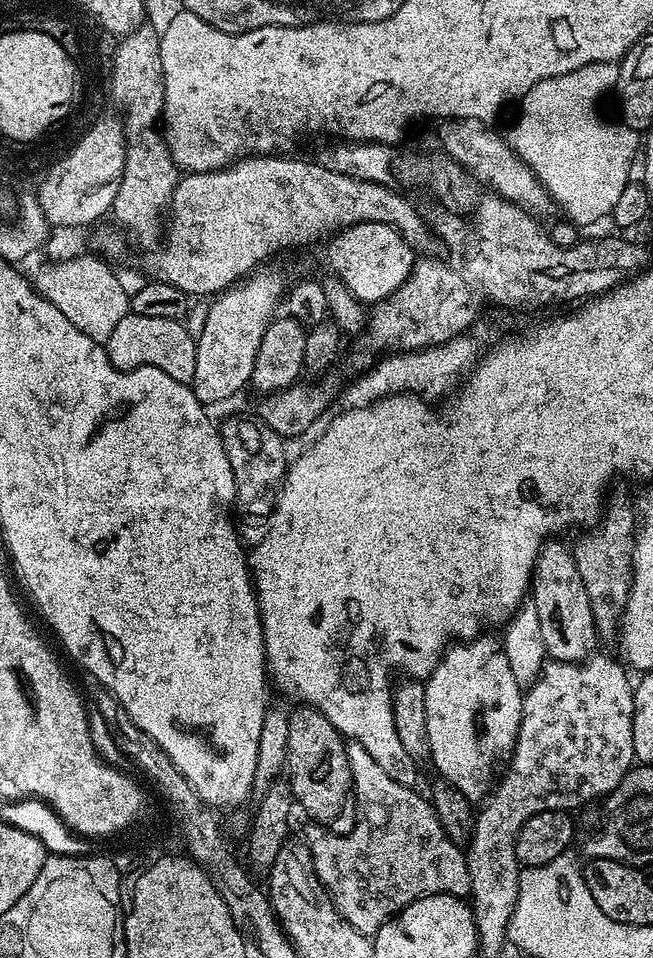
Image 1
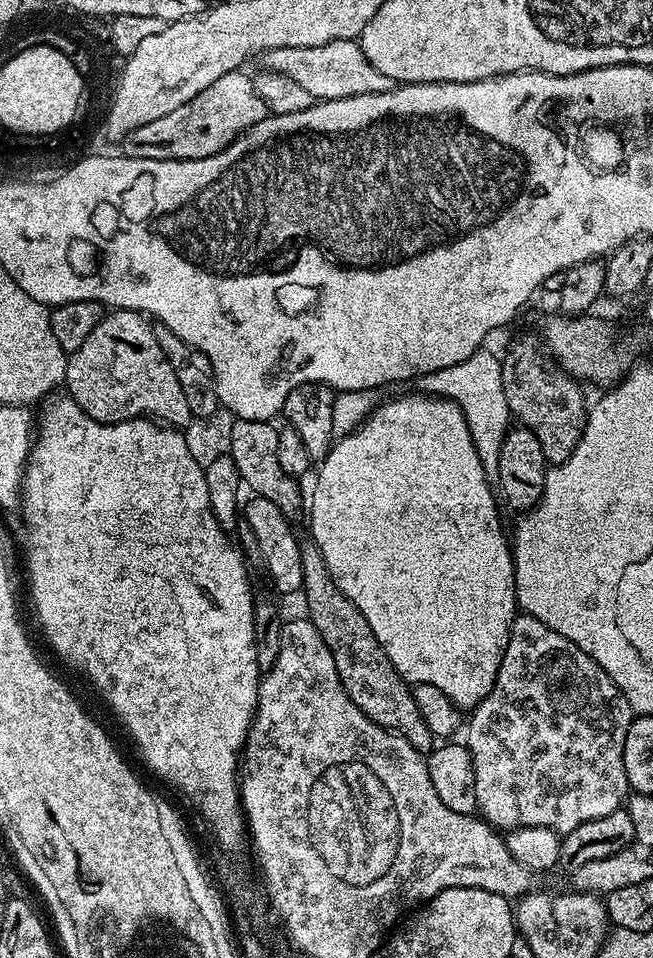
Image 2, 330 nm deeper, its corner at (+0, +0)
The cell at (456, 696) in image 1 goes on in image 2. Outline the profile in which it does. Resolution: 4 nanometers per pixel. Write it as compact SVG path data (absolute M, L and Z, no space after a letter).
M415 395L388 400L381 408L379 405L356 431L337 439L331 445L328 455L319 461L320 473L317 474L316 485L312 488L311 539L323 554L330 574L336 579L336 585L349 596L354 606L358 606L366 622L370 622L374 638L378 638L382 650L386 650L386 658L390 658L400 677L412 686L432 683L457 708L471 710L488 697L498 678L498 666L502 666L512 622L518 615L514 552L510 547L509 537L508 540L504 537L504 528L500 525L500 512L496 509L497 493L493 485L492 488L488 485L489 473L485 472L478 458L478 450L474 446L474 438L466 426L462 410L442 396Z

